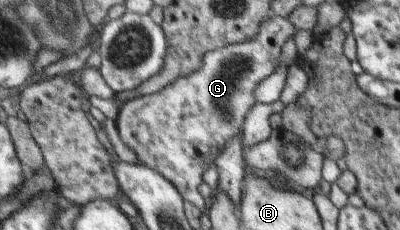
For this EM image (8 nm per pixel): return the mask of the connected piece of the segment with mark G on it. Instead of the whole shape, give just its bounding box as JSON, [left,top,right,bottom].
[115,16,295,211]

